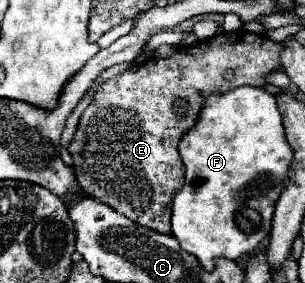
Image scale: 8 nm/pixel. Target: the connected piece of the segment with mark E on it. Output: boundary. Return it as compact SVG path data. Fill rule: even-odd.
M240 28L240 32L230 32L230 34L224 32L224 34L220 34L220 36L212 38L212 40L202 40L202 42L198 42L198 44L194 44L194 46L180 46L178 52L184 52L184 54L174 54L172 58L166 58L166 60L164 60L164 58L152 58L152 60L140 64L134 72L124 72L124 74L120 74L120 76L104 82L104 84L98 88L92 104L84 110L84 114L82 114L82 118L80 118L80 122L78 122L78 130L76 130L76 134L74 134L74 138L72 138L70 146L68 146L70 154L72 154L72 158L74 158L74 166L72 166L72 168L74 168L74 174L76 174L78 184L80 184L80 186L84 188L84 192L88 192L92 198L96 198L96 200L112 206L118 214L124 214L124 216L130 218L132 222L136 222L136 224L140 224L140 226L146 226L146 228L152 228L152 230L156 230L156 232L160 232L160 234L170 234L170 204L172 204L172 198L178 194L178 190L184 186L184 166L182 166L182 160L180 160L180 156L178 156L178 142L182 140L182 136L184 136L188 130L192 130L192 128L196 126L196 120L198 120L198 114L200 114L200 106L204 106L206 96L208 96L208 94L224 94L224 92L228 92L230 82L224 80L224 76L222 76L224 70L228 70L228 68L234 70L234 74L236 74L236 84L234 84L234 80L232 80L232 86L244 86L244 84L264 86L264 84L266 84L266 82L264 82L264 76L266 76L268 72L280 68L280 50L282 50L282 44L272 42L272 40L268 40L268 38L262 36L262 34L252 34L252 32L246 32L246 30ZM174 98L186 98L186 100L190 102L190 112L188 112L184 118L176 118L176 114L172 112L172 100L174 100Z

